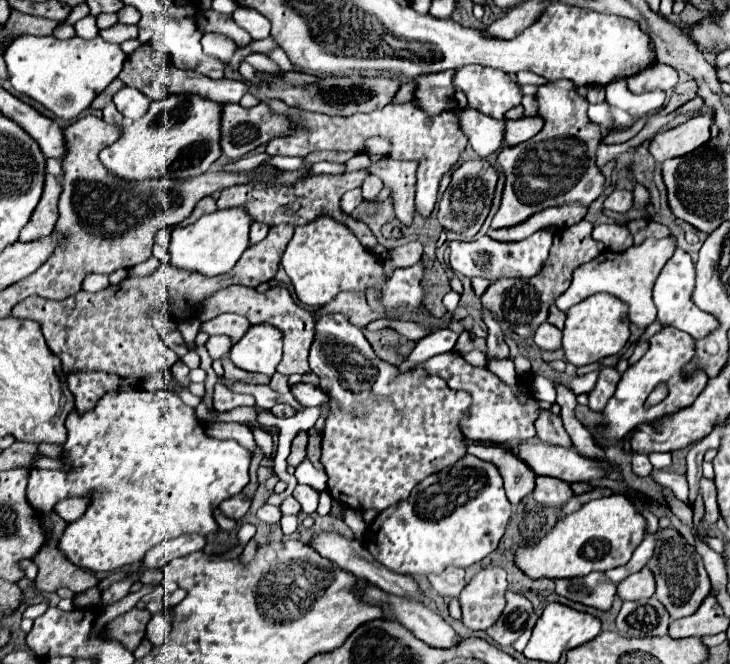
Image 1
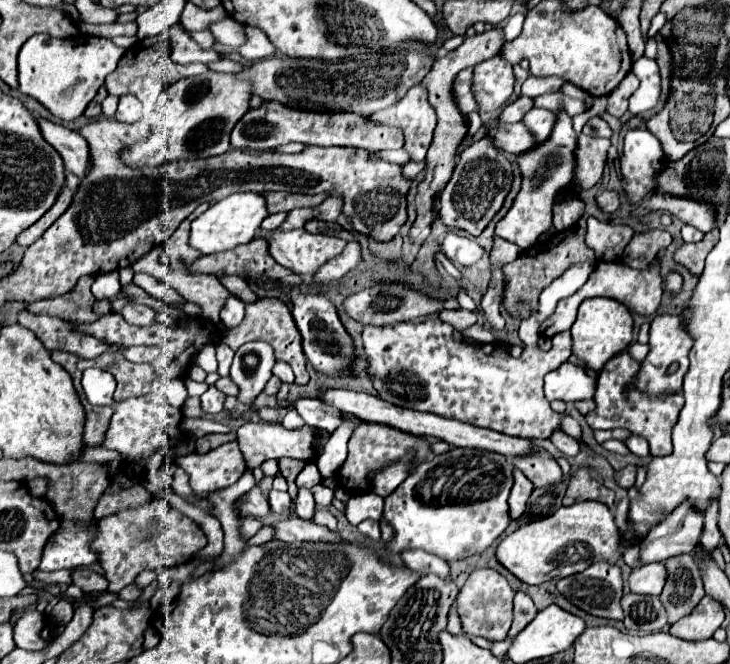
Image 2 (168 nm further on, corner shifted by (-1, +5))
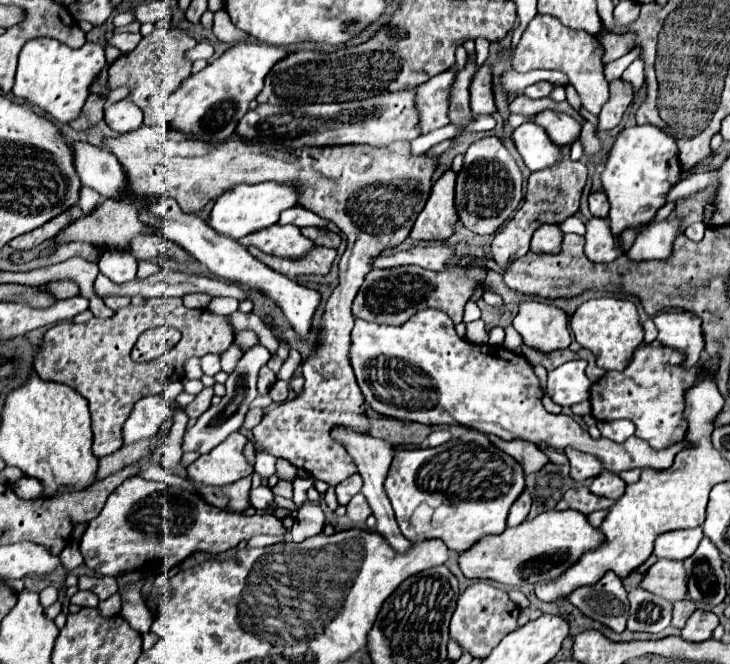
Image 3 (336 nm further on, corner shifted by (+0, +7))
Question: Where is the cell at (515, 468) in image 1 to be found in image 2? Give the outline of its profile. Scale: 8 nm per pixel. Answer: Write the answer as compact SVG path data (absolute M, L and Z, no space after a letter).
M516 469L514 471L514 487L512 487L510 499L508 499L508 503L510 503L510 517L512 519L518 519L518 517L524 515L526 501L530 497L532 489L534 489L534 485Z

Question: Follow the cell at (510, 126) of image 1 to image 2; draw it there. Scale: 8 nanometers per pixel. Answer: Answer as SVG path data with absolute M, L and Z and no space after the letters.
M532 109L528 111L528 115L522 119L522 123L532 129L532 133L536 135L538 141L546 141L548 135L552 133L552 127L556 123L556 113L548 111L548 109Z

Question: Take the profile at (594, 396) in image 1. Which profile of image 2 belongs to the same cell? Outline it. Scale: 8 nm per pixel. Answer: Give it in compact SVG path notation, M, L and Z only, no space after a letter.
M628 351L616 355L606 363L606 367L598 373L596 379L596 409L586 415L586 423L592 429L614 429L624 427L630 433L642 435L650 445L652 457L664 457L672 453L672 427L676 425L680 407L684 407L684 397L680 393L674 395L658 395L650 397L638 389L632 389L634 377L640 371L640 361L632 359Z

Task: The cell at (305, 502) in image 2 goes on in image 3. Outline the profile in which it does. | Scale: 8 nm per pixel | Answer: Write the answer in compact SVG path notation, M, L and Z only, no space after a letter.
M305 503L299 511L297 511L297 517L295 517L295 523L291 527L291 539L295 543L307 539L307 537L313 537L317 533L321 533L325 525L325 515L321 511L321 507L317 503Z

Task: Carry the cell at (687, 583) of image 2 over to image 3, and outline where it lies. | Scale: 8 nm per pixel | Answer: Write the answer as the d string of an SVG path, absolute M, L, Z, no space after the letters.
M689 597L683 599L683 601L675 601L673 603L673 621L671 621L671 625L677 627L677 629L683 629L685 621L691 617L691 613L695 609L697 609L697 605Z

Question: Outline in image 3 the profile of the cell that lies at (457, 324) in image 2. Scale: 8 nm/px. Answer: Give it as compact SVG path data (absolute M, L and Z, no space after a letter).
M481 319L466 324L466 339L477 345L488 343L488 332L485 329L485 323Z

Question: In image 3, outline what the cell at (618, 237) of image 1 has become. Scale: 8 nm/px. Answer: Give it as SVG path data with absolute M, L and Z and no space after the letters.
M599 217L587 221L585 253L595 263L609 263L615 261L619 255L623 255L619 239L611 233L611 227Z

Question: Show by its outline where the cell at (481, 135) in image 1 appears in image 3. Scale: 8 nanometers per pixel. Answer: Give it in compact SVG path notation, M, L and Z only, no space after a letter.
M527 121L513 129L513 143L529 171L551 167L559 159L559 147L533 121Z

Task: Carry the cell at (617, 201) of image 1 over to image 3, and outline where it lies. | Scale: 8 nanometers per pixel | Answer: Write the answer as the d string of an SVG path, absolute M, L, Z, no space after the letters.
M603 191L591 193L591 197L589 197L589 211L595 217L607 217L609 215L609 201L607 201L607 195Z

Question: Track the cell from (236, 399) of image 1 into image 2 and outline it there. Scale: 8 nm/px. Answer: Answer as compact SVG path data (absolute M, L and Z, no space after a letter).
M214 385L208 387L208 391L200 397L202 411L208 413L208 415L216 415L216 413L220 413L220 411L224 409L224 399L226 399L226 395L220 393Z

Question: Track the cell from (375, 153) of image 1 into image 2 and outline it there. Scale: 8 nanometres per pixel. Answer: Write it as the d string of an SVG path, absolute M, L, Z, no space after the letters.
M270 101L262 103L258 109L250 109L234 127L232 131L232 147L248 149L248 151L268 151L276 149L286 143L304 143L304 145L320 145L320 147L356 147L358 141L362 149L370 151L384 151L384 149L400 149L404 145L404 135L398 127L378 125L372 123L370 117L356 115L356 113L318 113L318 111L300 111L286 107L282 103Z

